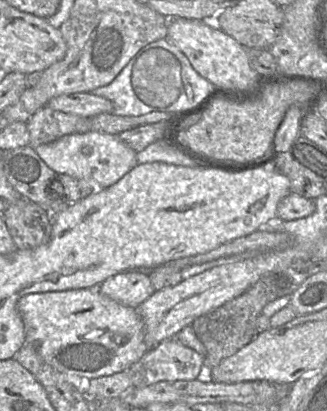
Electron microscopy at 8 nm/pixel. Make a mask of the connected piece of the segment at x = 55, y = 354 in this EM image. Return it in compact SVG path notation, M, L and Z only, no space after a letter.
M97 288L27 294L19 299L17 310L25 327L25 344L31 345L46 363L64 374L80 391L83 391L81 377L93 379L127 371L149 350L138 311L112 300Z

